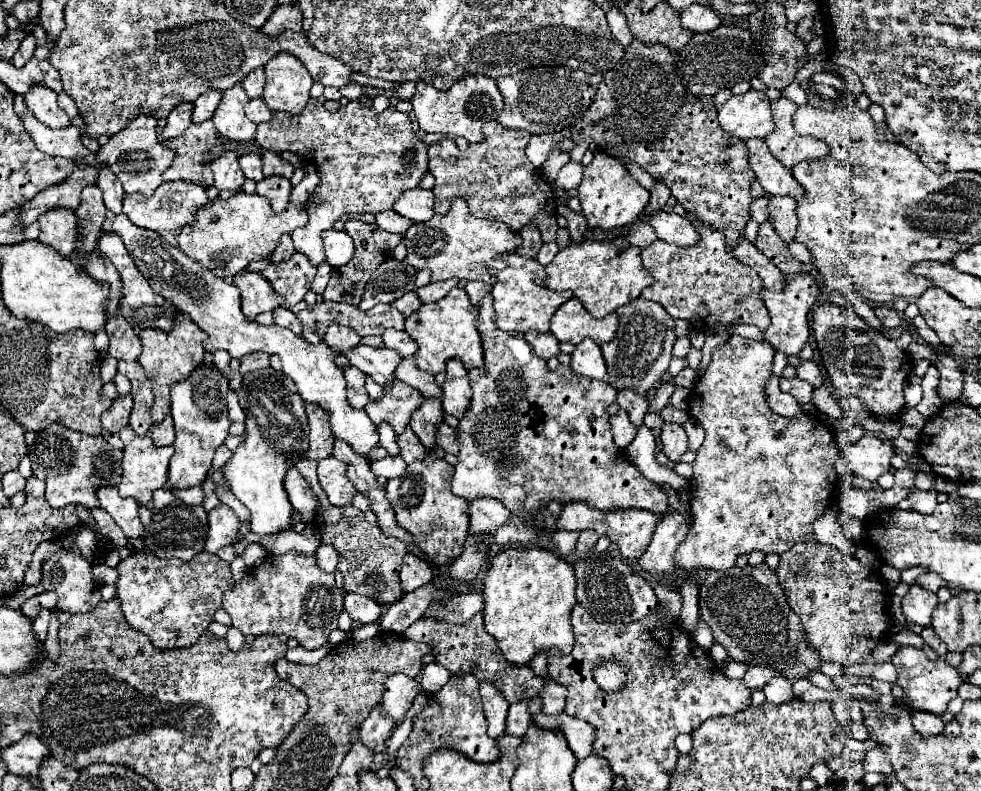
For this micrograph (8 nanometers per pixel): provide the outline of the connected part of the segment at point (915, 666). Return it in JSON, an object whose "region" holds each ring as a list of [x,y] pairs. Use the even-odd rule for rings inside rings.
{"region":[[[912,646],[898,648],[898,652],[890,658],[890,662],[898,670],[896,684],[904,690],[900,704],[904,704],[908,710],[920,710],[920,712],[930,712],[930,714],[942,716],[948,702],[956,696],[956,690],[962,684],[958,670],[948,666],[942,658],[930,660],[924,650],[918,650],[918,648],[912,648]]]}

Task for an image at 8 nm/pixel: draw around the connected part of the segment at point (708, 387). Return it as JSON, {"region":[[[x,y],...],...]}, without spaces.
{"region":[[[730,336],[726,344],[722,344],[720,348],[716,348],[712,352],[712,360],[704,372],[704,376],[696,382],[696,386],[692,388],[692,398],[690,398],[690,408],[688,414],[702,424],[702,428],[706,430],[706,438],[704,444],[700,446],[700,450],[696,452],[696,460],[694,460],[694,476],[690,480],[690,510],[692,510],[692,526],[688,532],[688,538],[678,546],[676,550],[676,568],[684,570],[688,574],[688,578],[692,578],[694,570],[730,570],[736,562],[736,558],[740,554],[750,554],[752,550],[760,550],[764,554],[784,554],[786,550],[790,550],[794,544],[798,542],[816,542],[814,538],[814,520],[818,520],[826,508],[830,508],[832,504],[832,492],[836,486],[836,460],[838,460],[838,446],[834,442],[832,432],[816,422],[814,416],[808,414],[798,414],[794,418],[782,418],[778,414],[774,414],[770,410],[770,406],[766,404],[764,398],[764,382],[772,376],[772,356],[774,356],[774,348],[768,342],[756,342],[756,340],[748,340],[742,336]]]}

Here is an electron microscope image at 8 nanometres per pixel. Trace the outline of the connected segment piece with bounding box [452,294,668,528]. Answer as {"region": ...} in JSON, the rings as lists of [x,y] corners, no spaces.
{"region":[[[490,294],[478,302],[478,312],[476,326],[482,336],[484,366],[468,372],[474,396],[468,414],[464,414],[456,428],[460,454],[452,478],[452,492],[468,502],[480,496],[490,496],[500,500],[514,514],[534,514],[536,528],[544,524],[540,512],[550,500],[586,500],[598,510],[642,508],[654,514],[664,514],[668,510],[668,500],[662,490],[654,482],[648,482],[626,456],[624,462],[620,462],[622,450],[612,440],[610,416],[606,412],[606,406],[616,400],[616,388],[600,380],[576,376],[570,366],[560,366],[552,372],[542,358],[532,354],[532,348],[522,334],[502,332],[494,324]]]}

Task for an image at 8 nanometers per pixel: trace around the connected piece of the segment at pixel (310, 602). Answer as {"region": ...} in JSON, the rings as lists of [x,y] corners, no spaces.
{"region":[[[288,552],[288,554],[282,554],[282,556],[268,554],[268,556],[262,560],[260,566],[250,568],[250,570],[244,574],[244,578],[234,586],[234,590],[228,590],[228,592],[224,594],[222,608],[230,614],[232,626],[238,628],[244,636],[258,636],[258,634],[270,634],[270,632],[274,632],[274,634],[286,634],[288,638],[296,638],[302,648],[306,648],[306,650],[316,650],[316,648],[324,646],[326,640],[328,640],[328,636],[330,636],[330,632],[338,628],[338,616],[340,616],[340,612],[344,610],[344,592],[342,592],[340,588],[334,588],[334,576],[328,574],[328,572],[324,572],[324,570],[320,570],[320,568],[316,566],[316,560],[314,560],[312,556],[302,556],[302,554],[298,554],[298,552]]]}

